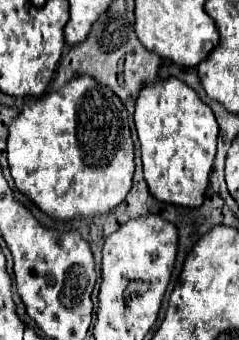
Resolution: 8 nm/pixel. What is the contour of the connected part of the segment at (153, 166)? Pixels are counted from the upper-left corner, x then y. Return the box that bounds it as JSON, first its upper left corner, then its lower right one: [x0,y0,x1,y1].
[135,77,217,207]

